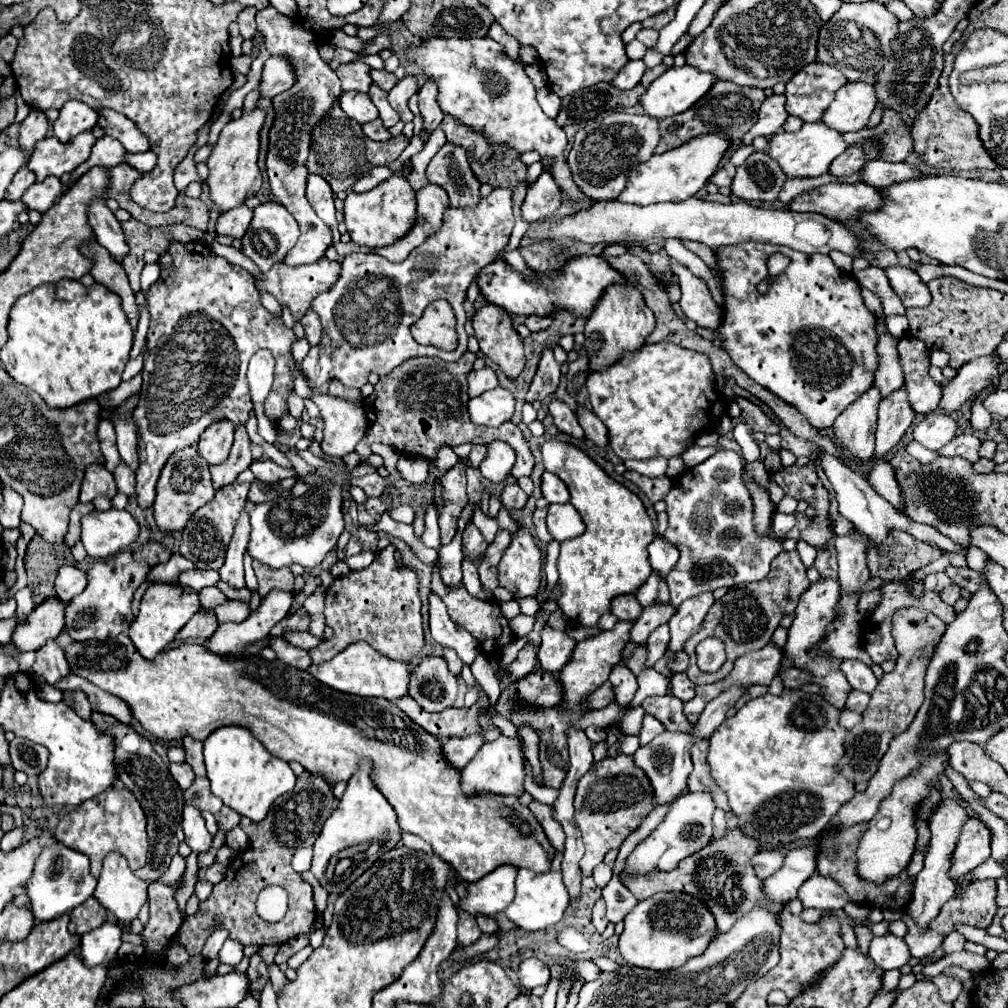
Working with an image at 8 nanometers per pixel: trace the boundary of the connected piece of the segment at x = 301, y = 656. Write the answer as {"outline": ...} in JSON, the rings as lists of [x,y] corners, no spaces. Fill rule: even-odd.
{"outline":[[[282,637],[272,639],[272,641],[270,641],[270,647],[276,651],[278,659],[284,661],[286,665],[290,665],[290,667],[296,667],[296,669],[308,669],[308,667],[312,665],[308,651],[290,645],[290,643],[288,643],[286,639],[282,639]]]}

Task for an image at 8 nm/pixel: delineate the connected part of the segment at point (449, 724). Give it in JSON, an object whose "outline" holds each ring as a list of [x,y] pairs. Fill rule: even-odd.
{"outline":[[[400,697],[396,705],[420,727],[436,737],[466,737],[472,733],[480,733],[478,725],[478,707],[472,705],[470,709],[444,709],[441,713],[428,713],[424,711],[412,697]]]}

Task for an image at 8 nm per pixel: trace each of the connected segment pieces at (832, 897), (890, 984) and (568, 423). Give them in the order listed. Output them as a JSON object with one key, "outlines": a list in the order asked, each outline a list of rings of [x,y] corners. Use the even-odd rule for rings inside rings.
{"outlines":[[[[812,875],[802,887],[798,889],[798,899],[802,901],[804,909],[832,909],[838,911],[848,903],[848,897],[836,881],[828,881],[828,877]]],[[[899,969],[888,970],[884,972],[882,976],[882,987],[876,995],[881,995],[882,993],[887,993],[895,989],[898,985],[901,972]]],[[[552,399],[550,405],[548,405],[548,413],[554,417],[554,423],[556,427],[566,433],[566,435],[572,435],[576,439],[582,439],[584,437],[584,431],[580,427],[580,423],[576,421],[576,413],[560,399]]]]}

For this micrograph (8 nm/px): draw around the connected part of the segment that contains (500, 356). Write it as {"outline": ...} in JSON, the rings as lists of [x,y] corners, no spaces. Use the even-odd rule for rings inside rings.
{"outline":[[[484,305],[476,311],[472,327],[476,331],[480,351],[490,357],[508,379],[516,379],[526,365],[526,357],[522,337],[512,327],[510,315],[494,305]]]}

